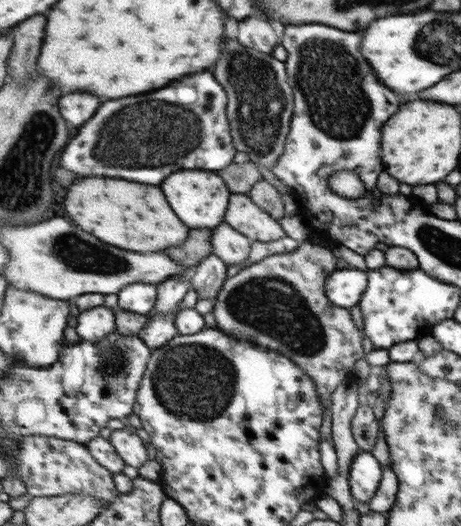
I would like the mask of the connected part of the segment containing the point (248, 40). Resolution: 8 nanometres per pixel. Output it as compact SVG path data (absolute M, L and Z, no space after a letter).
M259 18L243 20L239 26L239 42L243 42L249 48L255 48L259 52L271 54L275 46L281 44L281 33L275 32L275 28Z

